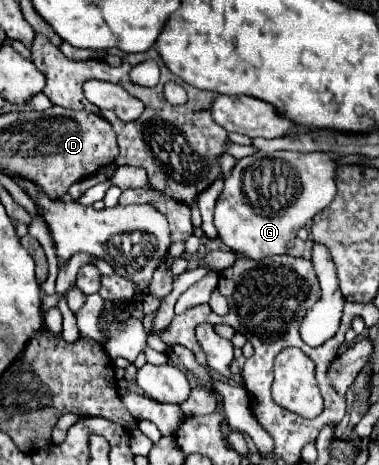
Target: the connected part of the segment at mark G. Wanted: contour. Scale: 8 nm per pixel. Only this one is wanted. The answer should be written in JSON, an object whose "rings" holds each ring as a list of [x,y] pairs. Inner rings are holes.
{"rings":[[[322,152],[252,154],[238,160],[232,174],[224,180],[224,192],[216,204],[214,226],[220,240],[236,256],[250,260],[288,254],[296,232],[336,196],[336,182],[332,180],[334,172],[336,162]]]}

